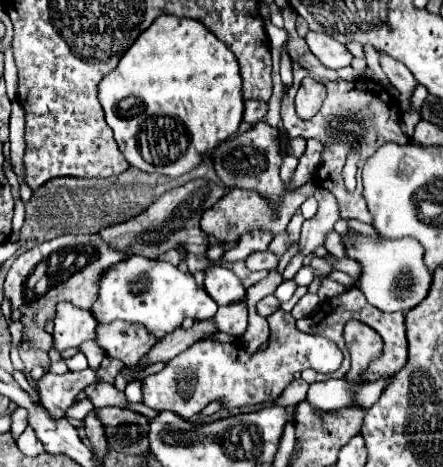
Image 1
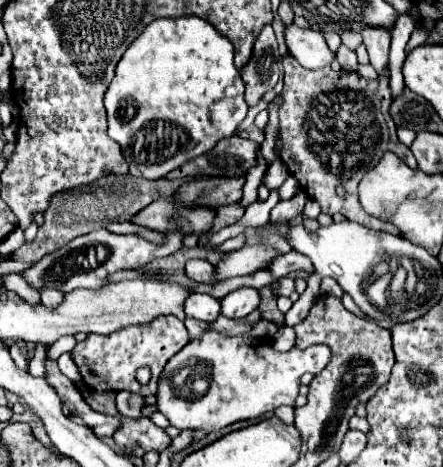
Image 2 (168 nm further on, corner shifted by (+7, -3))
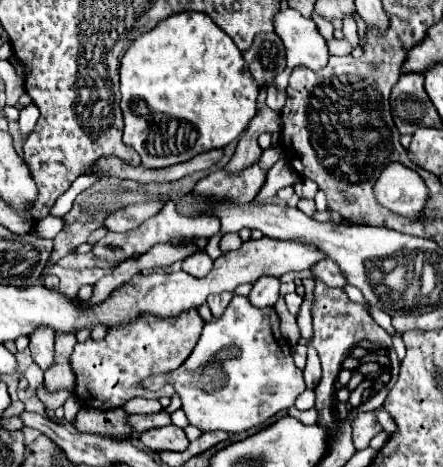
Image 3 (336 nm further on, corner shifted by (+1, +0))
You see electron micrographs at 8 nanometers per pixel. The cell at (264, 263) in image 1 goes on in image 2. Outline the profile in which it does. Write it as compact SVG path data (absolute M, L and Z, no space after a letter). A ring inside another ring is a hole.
M290 251L286 255L280 255L278 259L274 259L274 263L270 265L270 273L276 275L276 277L284 277L292 271L304 271L308 275L314 273L314 267L312 267L312 261L296 251Z

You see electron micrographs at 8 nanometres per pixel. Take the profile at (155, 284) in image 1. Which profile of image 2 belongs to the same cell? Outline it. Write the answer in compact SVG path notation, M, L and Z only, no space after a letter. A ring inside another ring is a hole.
M192 293L186 299L184 309L186 309L188 317L212 323L212 319L218 319L218 315L220 315L220 301L214 299L212 295L206 295L206 293L196 293L196 295Z

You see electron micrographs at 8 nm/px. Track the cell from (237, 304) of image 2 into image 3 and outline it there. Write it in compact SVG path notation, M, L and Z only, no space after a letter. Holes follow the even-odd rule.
M262 276L260 280L256 280L252 292L248 294L248 300L252 306L256 308L272 308L278 300L278 288L280 288L280 280L274 276Z

